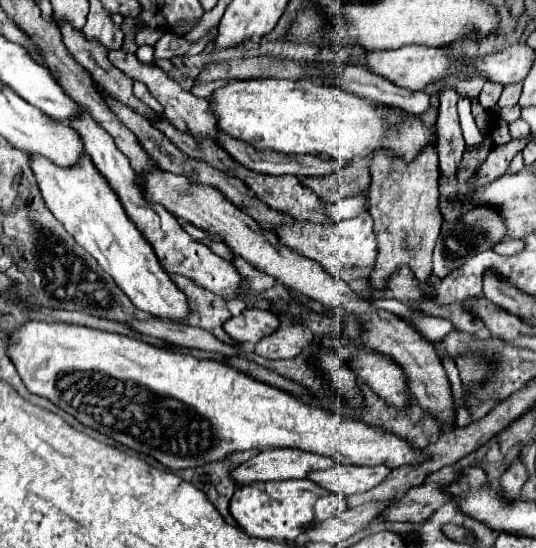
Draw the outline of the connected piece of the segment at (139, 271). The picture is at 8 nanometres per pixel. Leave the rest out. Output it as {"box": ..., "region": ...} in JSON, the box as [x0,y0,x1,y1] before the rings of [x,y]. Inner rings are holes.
{"box":[29,153,191,321],"region":[[[31,153],[29,167],[33,169],[43,201],[55,219],[61,221],[73,239],[97,259],[101,269],[113,277],[117,287],[137,309],[169,321],[185,321],[189,317],[191,311],[185,293],[165,273],[153,253],[153,247],[127,217],[117,193],[109,189],[109,183],[101,177],[101,173],[97,173],[97,167],[87,155],[81,155],[81,161],[75,167],[59,167],[47,157]]]}

